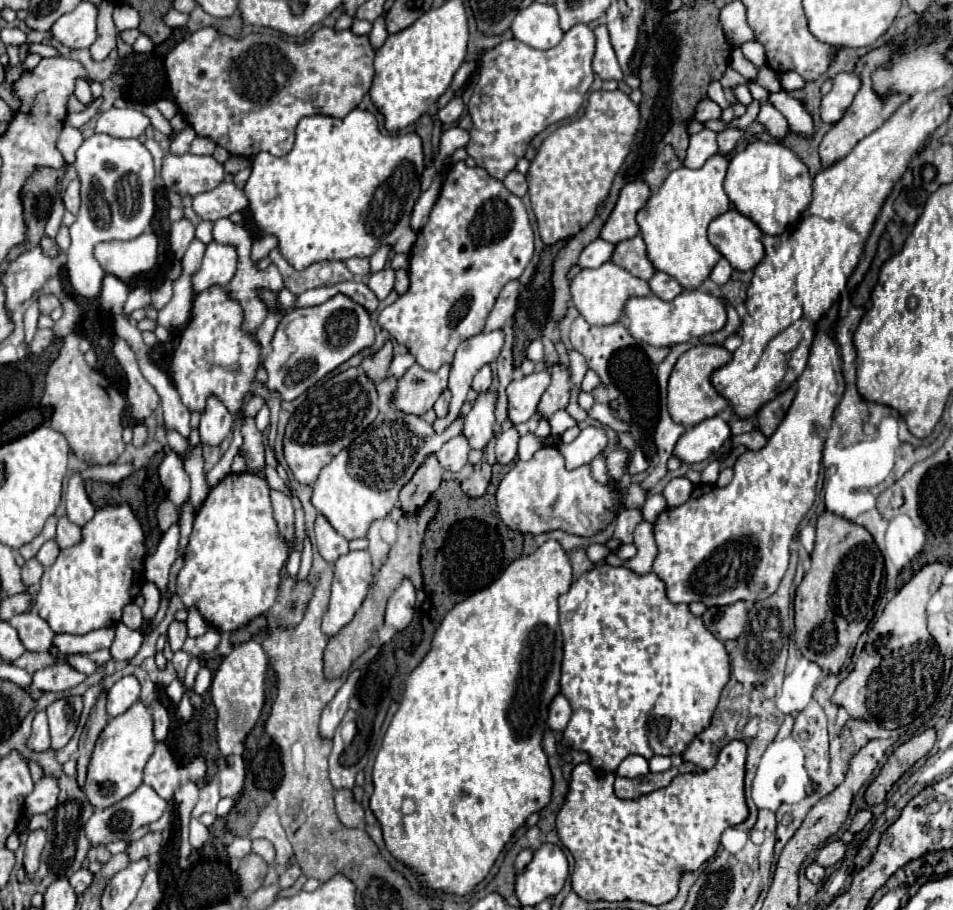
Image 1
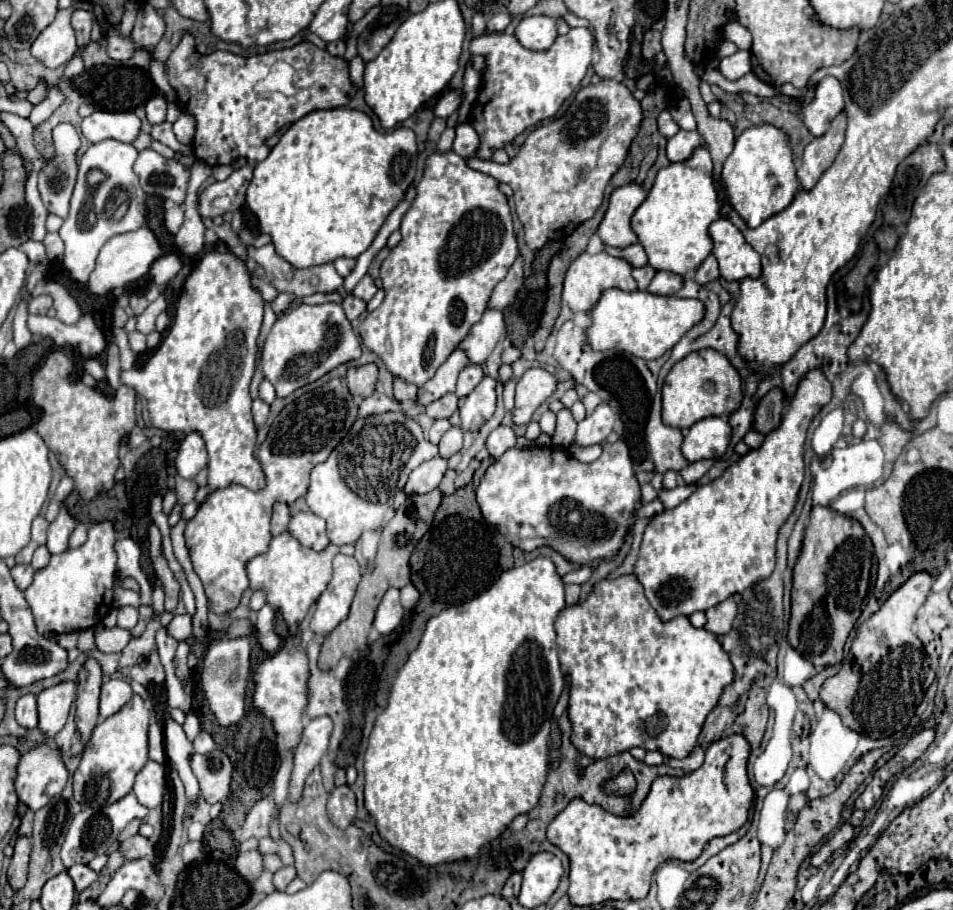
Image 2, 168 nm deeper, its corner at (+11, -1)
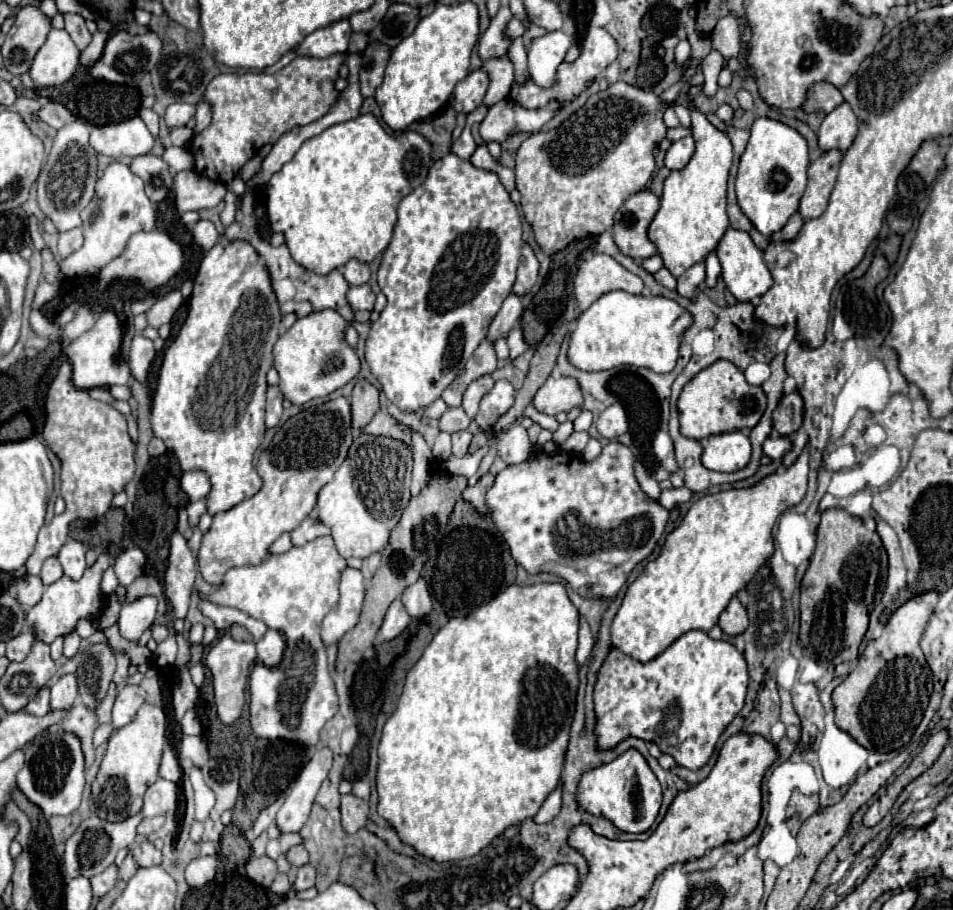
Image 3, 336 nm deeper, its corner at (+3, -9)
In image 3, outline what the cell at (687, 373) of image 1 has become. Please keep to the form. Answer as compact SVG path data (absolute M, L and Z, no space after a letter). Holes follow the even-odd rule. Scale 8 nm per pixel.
M716 361L708 369L702 369L684 389L678 399L680 431L690 439L706 439L710 435L752 429L758 425L766 411L766 393L762 387L754 387L744 379L744 373L730 361Z

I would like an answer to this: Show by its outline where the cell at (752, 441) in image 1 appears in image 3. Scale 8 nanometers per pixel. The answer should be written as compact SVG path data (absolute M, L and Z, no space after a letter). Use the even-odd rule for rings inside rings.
M768 437L768 441L764 443L764 455L772 457L774 461L782 459L782 455L788 453L790 449L792 449L790 437Z

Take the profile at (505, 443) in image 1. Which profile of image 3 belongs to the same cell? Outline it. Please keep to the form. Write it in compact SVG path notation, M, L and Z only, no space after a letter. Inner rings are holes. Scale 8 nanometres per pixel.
M514 423L500 439L498 439L498 455L508 463L508 465L516 465L516 463L524 463L530 453L532 453L532 445L528 441L528 433L520 423Z

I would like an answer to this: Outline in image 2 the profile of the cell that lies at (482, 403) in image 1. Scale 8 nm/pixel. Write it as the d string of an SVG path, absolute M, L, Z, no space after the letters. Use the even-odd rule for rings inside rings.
M484 377L478 387L464 399L460 407L460 429L462 431L478 431L494 413L496 407L496 383L492 377Z

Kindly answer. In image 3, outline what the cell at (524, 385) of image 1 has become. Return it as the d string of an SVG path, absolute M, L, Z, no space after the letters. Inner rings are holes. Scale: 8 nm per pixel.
M548 377L548 381L538 389L534 397L534 407L546 415L556 415L560 411L568 413L570 409L582 405L584 397L574 377Z

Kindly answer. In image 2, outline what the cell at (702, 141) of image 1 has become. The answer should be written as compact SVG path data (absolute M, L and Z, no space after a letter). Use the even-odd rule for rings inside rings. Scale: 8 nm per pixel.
M680 129L674 137L668 139L668 147L666 147L666 155L672 163L680 163L686 161L694 155L696 149L704 147L704 137L698 131L684 131Z

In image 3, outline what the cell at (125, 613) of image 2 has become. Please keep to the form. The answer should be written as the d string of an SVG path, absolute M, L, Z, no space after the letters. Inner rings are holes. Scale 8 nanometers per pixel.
M140 597L134 603L126 603L120 611L118 627L124 639L136 641L146 627L156 619L156 597Z

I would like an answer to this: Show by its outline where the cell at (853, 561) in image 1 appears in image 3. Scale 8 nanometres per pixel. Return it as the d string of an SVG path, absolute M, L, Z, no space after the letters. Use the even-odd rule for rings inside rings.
M826 509L822 513L822 521L818 525L818 545L816 545L816 551L810 559L810 567L802 579L802 597L800 597L800 643L804 645L804 653L808 657L812 657L816 663L820 665L840 665L844 661L856 661L858 659L858 647L862 643L862 637L868 629L868 615L872 611L872 601L874 601L874 591L876 591L876 579L878 579L878 559L880 559L880 547L882 547L882 541L880 541L880 535L876 533L876 523L874 519L870 517L868 521L866 519L858 519L858 517L852 517L848 515L844 509Z

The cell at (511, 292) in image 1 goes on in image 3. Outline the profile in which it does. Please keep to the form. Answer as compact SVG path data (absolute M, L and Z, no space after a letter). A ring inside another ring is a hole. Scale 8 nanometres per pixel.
M524 245L522 249L522 261L520 261L520 267L518 267L518 277L516 277L516 283L514 283L514 293L530 293L530 287L534 285L538 277L538 259L532 251L530 245Z

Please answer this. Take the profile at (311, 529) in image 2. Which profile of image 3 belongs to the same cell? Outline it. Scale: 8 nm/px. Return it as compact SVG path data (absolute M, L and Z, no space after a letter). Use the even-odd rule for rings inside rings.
M304 519L290 535L292 535L292 545L304 545L308 541L314 541L316 537L330 535L330 529L324 523L320 523L320 521Z

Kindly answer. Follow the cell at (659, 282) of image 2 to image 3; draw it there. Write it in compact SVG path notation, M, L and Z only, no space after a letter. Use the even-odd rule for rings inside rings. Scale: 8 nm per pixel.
M704 261L700 263L694 263L686 273L682 273L678 277L678 287L676 291L682 295L682 297L692 297L696 293L696 289L704 283L706 279L706 265Z

